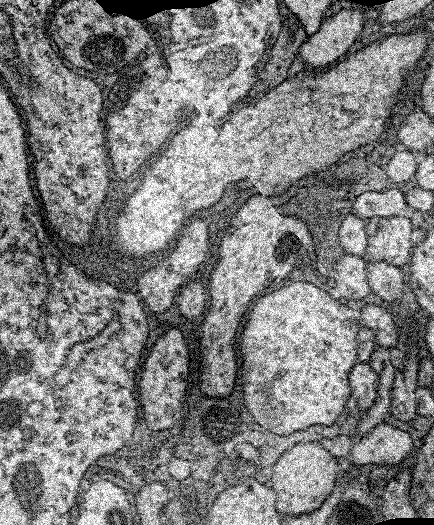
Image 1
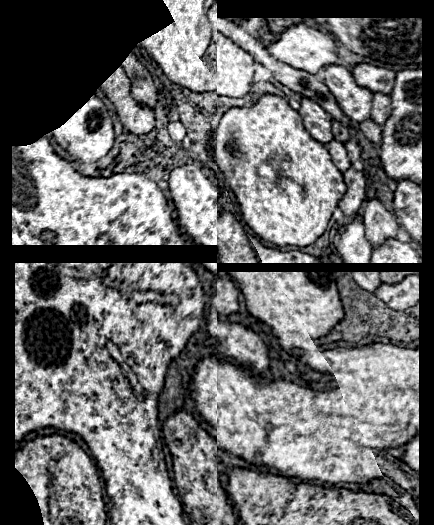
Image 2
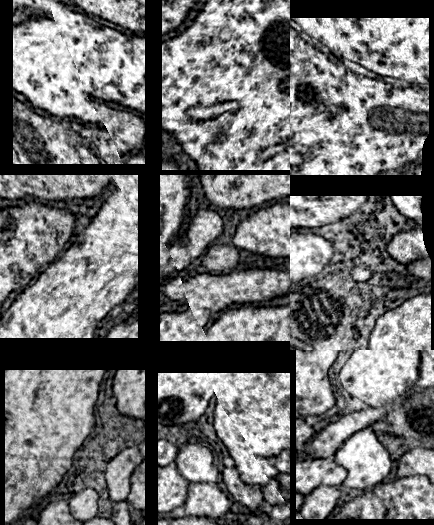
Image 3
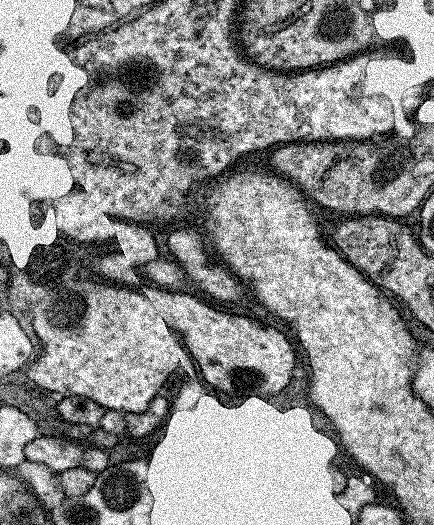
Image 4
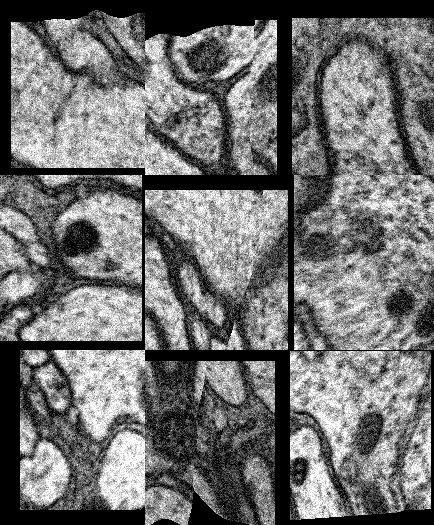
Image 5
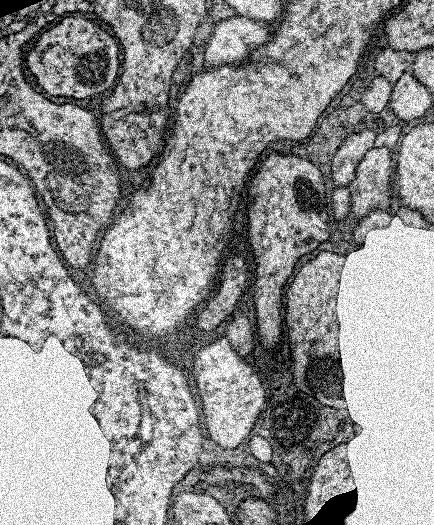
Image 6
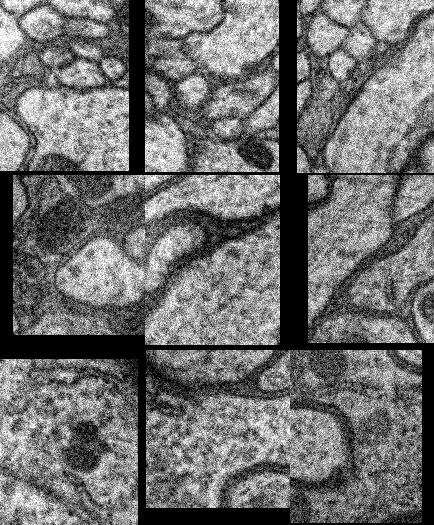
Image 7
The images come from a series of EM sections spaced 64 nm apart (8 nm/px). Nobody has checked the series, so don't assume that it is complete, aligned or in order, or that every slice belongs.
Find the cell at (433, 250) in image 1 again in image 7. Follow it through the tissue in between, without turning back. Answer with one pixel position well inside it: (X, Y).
(245, 35)

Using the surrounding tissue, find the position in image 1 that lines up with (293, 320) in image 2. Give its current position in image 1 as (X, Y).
(242, 256)

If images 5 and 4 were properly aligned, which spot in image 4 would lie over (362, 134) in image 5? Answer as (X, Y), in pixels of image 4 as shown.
(326, 105)

